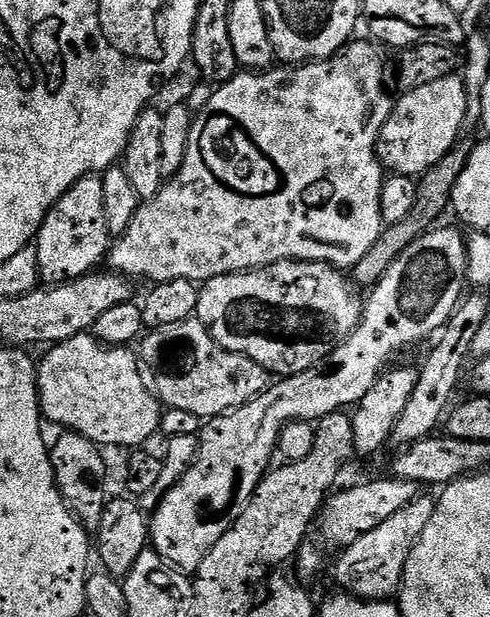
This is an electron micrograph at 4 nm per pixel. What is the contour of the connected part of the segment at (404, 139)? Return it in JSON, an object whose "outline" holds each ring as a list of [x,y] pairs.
{"outline":[[[458,74],[449,77],[441,77],[441,81],[432,81],[429,85],[421,85],[421,89],[403,91],[394,100],[391,115],[385,121],[383,131],[379,134],[379,161],[391,175],[405,175],[418,177],[424,175],[441,157],[445,157],[451,151],[456,150],[459,134],[463,131],[463,123],[467,118],[467,85]]]}

